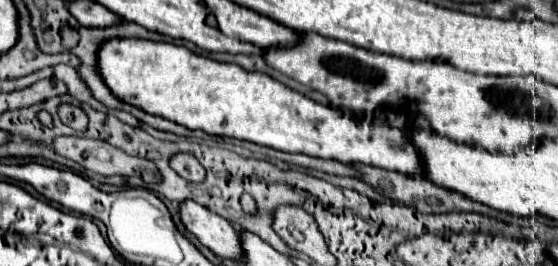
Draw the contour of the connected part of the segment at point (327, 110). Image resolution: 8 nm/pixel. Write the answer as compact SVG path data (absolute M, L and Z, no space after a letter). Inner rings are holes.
M111 40L105 42L99 50L99 72L109 86L109 90L123 102L133 104L149 114L163 116L171 122L183 124L191 130L199 128L207 134L229 136L247 140L259 146L275 148L281 152L299 152L315 158L337 160L343 164L367 164L383 170L401 172L407 176L423 176L423 162L419 150L409 138L409 124L403 114L391 110L379 110L371 114L355 114L341 108L323 106L305 94L299 94L285 84L273 80L263 72L247 72L237 64L217 62L205 56L199 56L185 46L175 46L167 42L151 40Z

